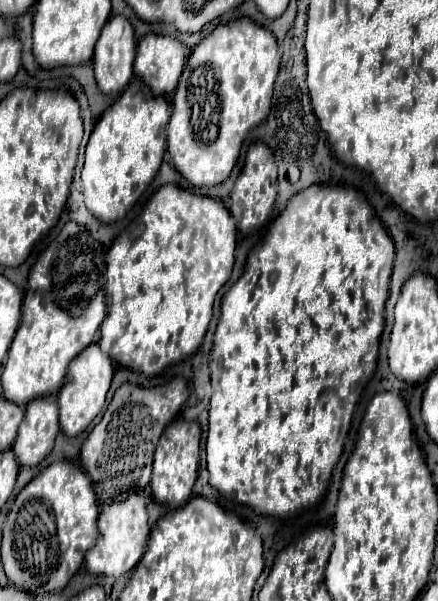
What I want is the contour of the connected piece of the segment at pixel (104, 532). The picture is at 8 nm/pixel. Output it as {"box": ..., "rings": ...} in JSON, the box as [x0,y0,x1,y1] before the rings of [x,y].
{"box":[86,492,150,578],"rings":[[[134,492],[134,496],[128,496],[122,502],[108,504],[106,508],[102,508],[98,516],[98,540],[86,552],[86,570],[96,576],[114,576],[114,578],[132,572],[146,550],[148,534],[150,526],[148,526],[144,492]]]}

